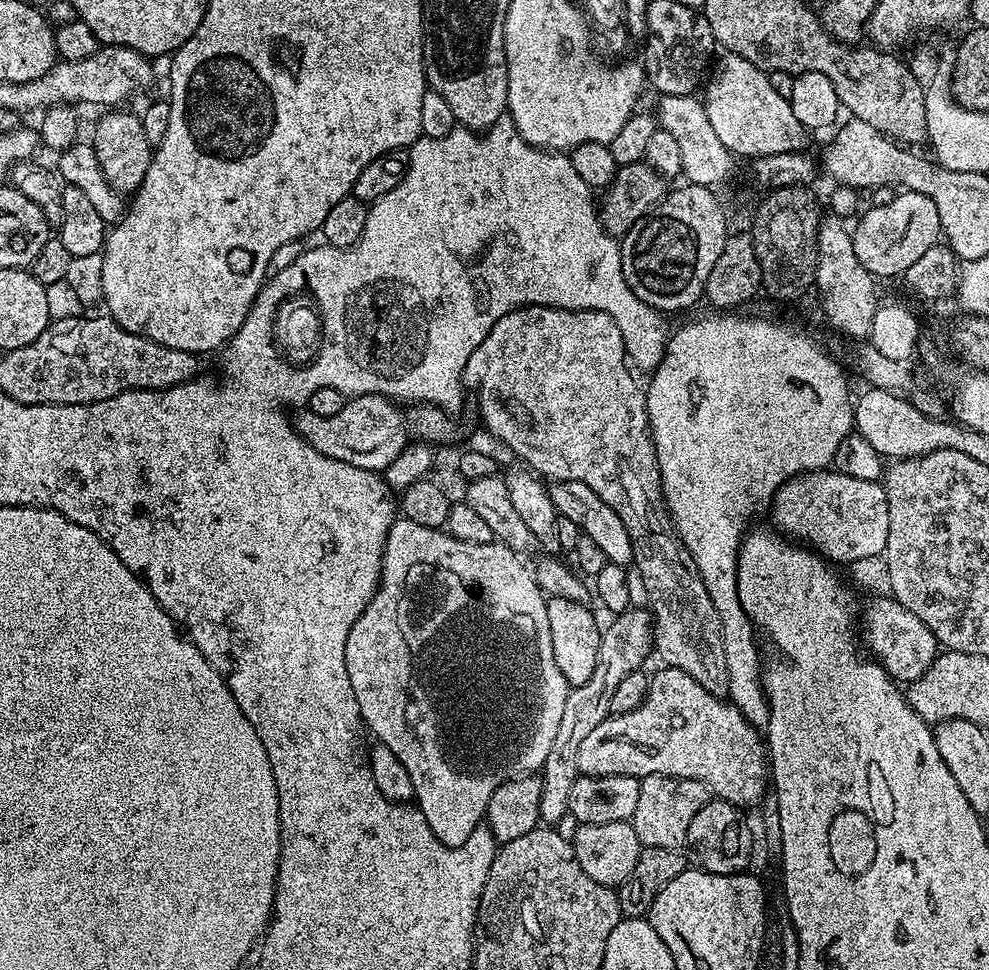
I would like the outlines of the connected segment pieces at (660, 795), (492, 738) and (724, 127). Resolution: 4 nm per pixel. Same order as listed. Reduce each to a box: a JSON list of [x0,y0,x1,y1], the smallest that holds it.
[[630,776,709,849],[346,518,570,848],[703,53,806,158]]

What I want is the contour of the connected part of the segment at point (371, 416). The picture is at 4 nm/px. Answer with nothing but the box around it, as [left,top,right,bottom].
[294,394,456,473]

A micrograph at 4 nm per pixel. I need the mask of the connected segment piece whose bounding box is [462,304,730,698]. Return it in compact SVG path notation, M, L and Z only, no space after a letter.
M534 304L515 308L513 312L507 312L505 316L498 318L498 322L494 322L490 334L486 334L486 338L482 338L478 350L474 350L474 354L470 354L470 362L466 362L464 367L462 384L463 387L468 388L480 387L476 392L476 404L480 407L480 420L484 423L485 430L494 439L501 440L520 459L517 461L523 462L531 471L552 482L577 479L578 482L586 483L595 494L598 494L599 498L606 502L607 506L610 506L611 510L618 514L633 546L631 563L636 565L639 573L642 574L643 585L646 586L646 593L649 595L647 607L652 615L652 639L655 655L660 655L667 667L677 668L690 674L690 678L694 678L694 682L698 682L698 686L702 686L702 690L710 690L710 694L724 698L727 697L730 690L730 677L726 675L726 653L722 650L724 641L722 622L718 618L718 610L714 610L714 602L702 582L698 566L694 562L690 550L686 550L686 546L680 541L676 525L673 524L668 506L664 503L664 487L660 484L660 467L656 457L656 447L652 441L652 431L648 428L648 397L642 384L639 384L632 374L634 375L633 369L625 355L622 331L610 314L594 310L572 311L570 309L543 308L541 304Z

